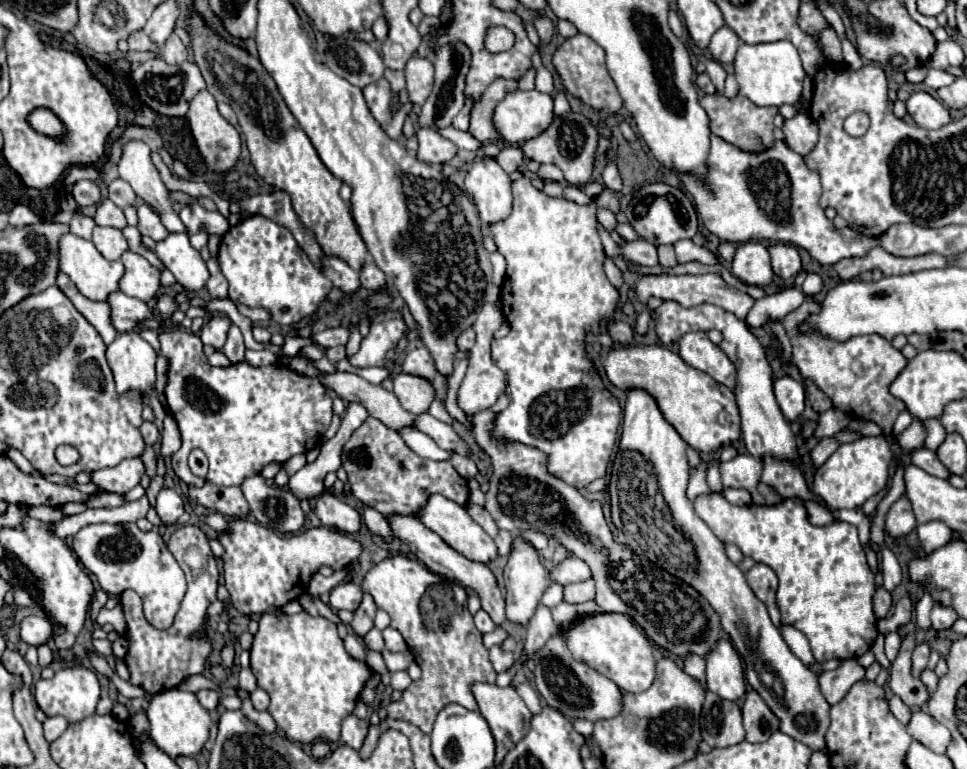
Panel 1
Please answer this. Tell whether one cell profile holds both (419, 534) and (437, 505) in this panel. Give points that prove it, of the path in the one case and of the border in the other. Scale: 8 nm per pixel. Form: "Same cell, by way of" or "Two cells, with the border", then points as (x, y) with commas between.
Two cells, with the border (419, 517), (426, 528), (438, 534), (456, 552), (465, 556), (468, 560), (487, 564)

